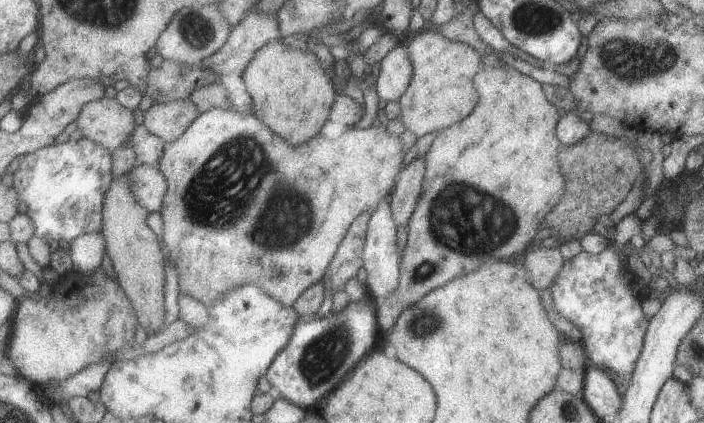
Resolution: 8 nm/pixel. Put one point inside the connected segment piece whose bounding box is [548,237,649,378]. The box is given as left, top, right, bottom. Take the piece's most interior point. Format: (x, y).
(594, 291)

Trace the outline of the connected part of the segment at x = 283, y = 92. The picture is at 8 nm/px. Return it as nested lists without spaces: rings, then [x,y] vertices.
[[[273,40],[258,52],[245,72],[248,92],[256,103],[254,112],[295,147],[312,141],[331,120],[339,94],[338,86],[326,74],[325,67],[311,46],[302,50],[297,46],[286,46],[284,41]]]

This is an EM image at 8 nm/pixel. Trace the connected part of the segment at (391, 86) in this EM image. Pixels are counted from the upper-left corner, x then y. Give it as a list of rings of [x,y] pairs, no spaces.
[[[404,38],[387,57],[381,59],[377,92],[388,104],[399,101],[410,84],[413,77],[413,62],[410,56],[408,38]]]

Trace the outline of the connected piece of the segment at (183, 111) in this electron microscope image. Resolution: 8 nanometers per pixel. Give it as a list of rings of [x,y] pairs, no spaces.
[[[190,99],[158,103],[146,112],[144,124],[167,143],[178,140],[202,116],[200,107]]]

